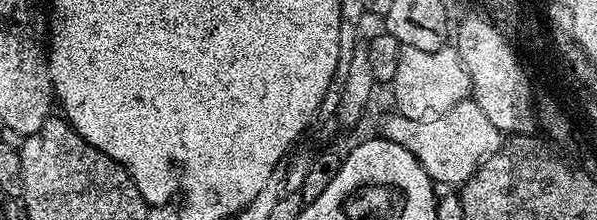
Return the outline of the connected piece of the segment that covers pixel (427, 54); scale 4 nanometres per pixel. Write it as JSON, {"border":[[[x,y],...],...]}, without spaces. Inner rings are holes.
{"border":[[[453,45],[443,46],[438,51],[401,50],[391,90],[393,99],[397,102],[396,114],[415,121],[447,113],[447,109],[459,105],[471,95],[468,73]]]}

